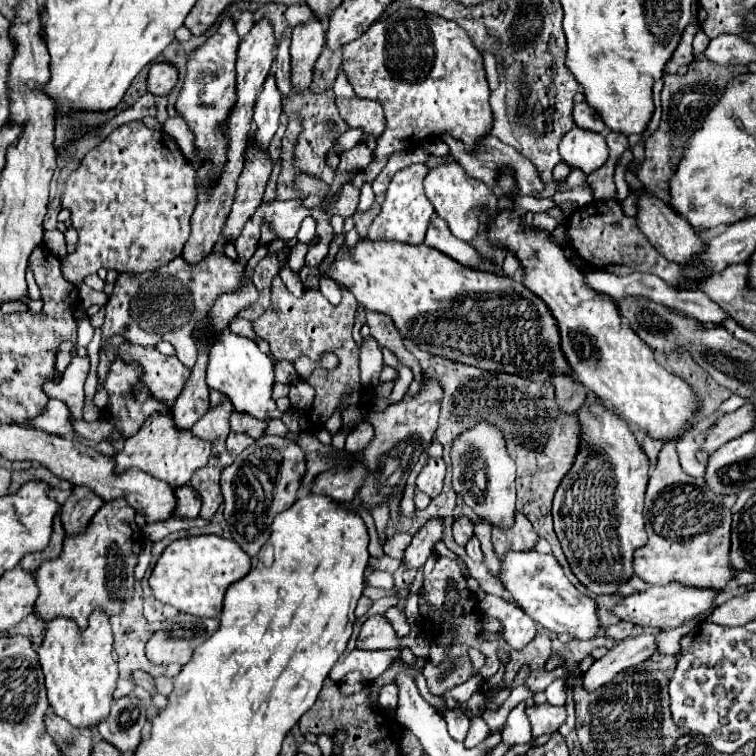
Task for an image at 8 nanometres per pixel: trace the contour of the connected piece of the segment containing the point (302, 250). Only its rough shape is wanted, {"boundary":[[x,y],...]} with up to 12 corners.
{"boundary":[[306,244],[292,246],[288,264],[298,274],[308,252]]}

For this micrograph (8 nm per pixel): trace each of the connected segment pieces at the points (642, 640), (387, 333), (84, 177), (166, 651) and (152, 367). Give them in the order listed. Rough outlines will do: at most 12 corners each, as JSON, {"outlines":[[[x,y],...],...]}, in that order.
{"outlines":[[[652,634],[626,638],[582,674],[594,692],[654,654]],[[366,312],[370,334],[392,350],[402,364],[424,380],[418,360],[404,348],[392,318],[382,312]],[[128,122],[68,178],[62,274],[182,254],[196,170]],[[178,614],[146,644],[154,664],[188,664],[220,626]],[[124,344],[116,356],[140,362],[142,384],[174,402],[190,378],[176,356],[152,346]]]}

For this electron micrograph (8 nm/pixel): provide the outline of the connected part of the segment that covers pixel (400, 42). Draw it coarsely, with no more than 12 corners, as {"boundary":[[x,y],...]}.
{"boundary":[[400,8],[344,46],[342,70],[402,144],[448,132],[474,152],[494,114],[456,22]]}

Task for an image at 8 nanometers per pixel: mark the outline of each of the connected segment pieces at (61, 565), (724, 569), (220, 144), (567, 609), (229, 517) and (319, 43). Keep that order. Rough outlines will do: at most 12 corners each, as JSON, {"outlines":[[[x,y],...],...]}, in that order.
{"outlines":[[[104,504],[38,568],[42,622],[86,630],[132,600],[142,532]],[[664,444],[646,490],[648,584],[724,588],[732,514]],[[224,18],[188,58],[176,102],[202,160],[226,162],[238,36]],[[510,552],[504,588],[540,626],[596,638],[598,602],[552,554]],[[262,436],[222,472],[224,518],[250,556],[296,500],[302,450]],[[314,18],[292,30],[294,90],[310,88],[326,36]]]}

